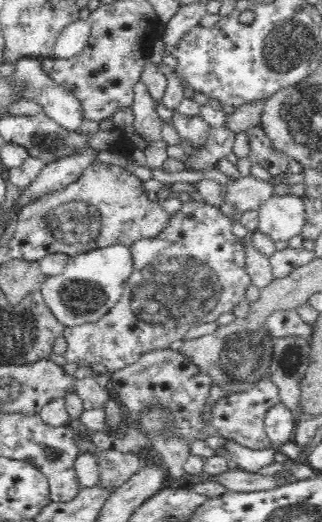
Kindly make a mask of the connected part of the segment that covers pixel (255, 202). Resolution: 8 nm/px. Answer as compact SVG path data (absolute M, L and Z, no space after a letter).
M244 176L239 180L233 180L233 184L227 186L225 202L237 206L240 210L259 210L274 195L275 185L272 181L258 180L251 176Z

